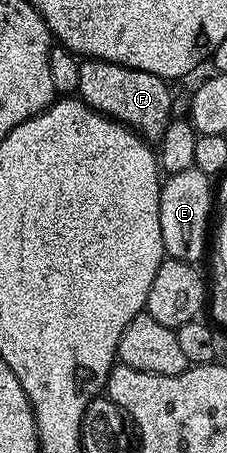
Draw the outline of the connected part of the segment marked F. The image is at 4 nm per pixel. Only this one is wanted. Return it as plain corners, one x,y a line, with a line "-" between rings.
98,57
82,60
78,71
79,83
76,92
81,100
100,113
112,117
114,121
121,121
129,128
136,129
146,141
160,141
163,131
167,131
174,116
173,93
169,90
170,82
166,78

